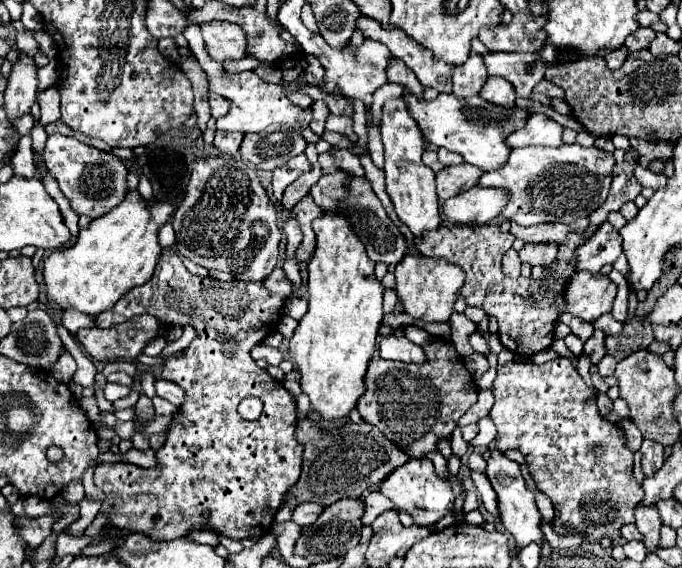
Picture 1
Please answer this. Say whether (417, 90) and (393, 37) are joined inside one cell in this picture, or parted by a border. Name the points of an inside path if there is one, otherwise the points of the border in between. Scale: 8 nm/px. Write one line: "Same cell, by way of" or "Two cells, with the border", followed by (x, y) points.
Two cells, with the border (394, 58), (402, 59), (405, 65), (417, 76), (419, 83), (424, 88)

